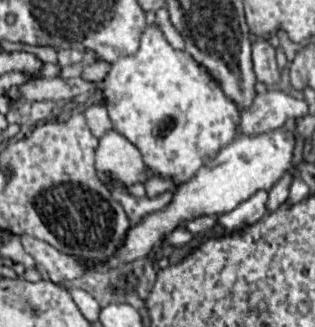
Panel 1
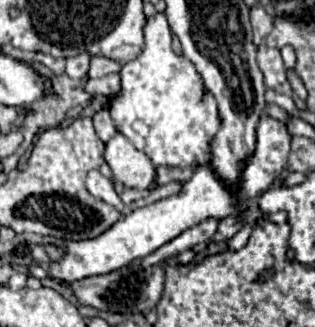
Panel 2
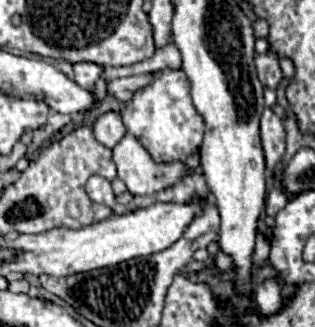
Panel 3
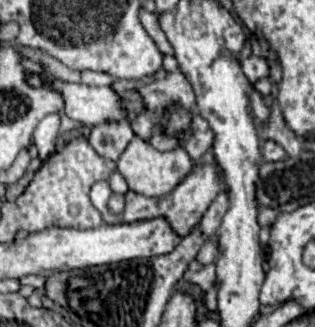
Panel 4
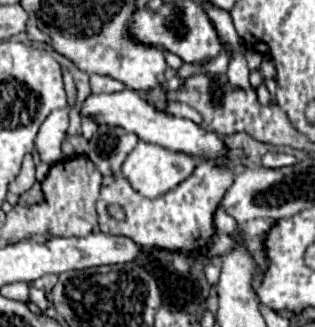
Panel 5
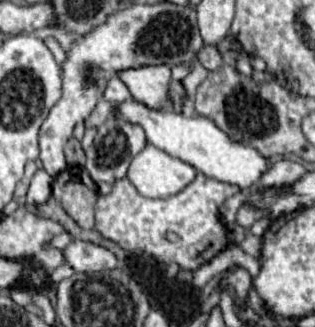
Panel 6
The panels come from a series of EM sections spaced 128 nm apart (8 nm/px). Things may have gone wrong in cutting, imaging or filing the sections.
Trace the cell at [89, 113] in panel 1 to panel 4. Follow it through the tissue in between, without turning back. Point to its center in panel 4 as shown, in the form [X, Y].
[109, 138]

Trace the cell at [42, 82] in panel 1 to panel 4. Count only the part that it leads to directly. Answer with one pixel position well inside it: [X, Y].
[176, 88]

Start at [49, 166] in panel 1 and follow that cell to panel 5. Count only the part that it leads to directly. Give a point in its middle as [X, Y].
[70, 190]

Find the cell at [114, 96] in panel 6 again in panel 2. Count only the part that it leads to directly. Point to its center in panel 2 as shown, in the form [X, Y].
[77, 67]

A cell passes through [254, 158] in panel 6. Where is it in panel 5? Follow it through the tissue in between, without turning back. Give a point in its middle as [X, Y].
[128, 109]

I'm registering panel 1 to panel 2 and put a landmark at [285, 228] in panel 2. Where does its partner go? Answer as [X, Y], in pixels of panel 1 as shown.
[285, 228]

